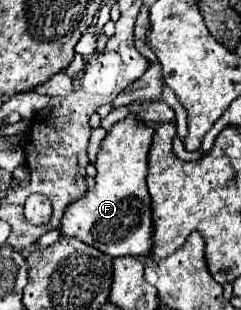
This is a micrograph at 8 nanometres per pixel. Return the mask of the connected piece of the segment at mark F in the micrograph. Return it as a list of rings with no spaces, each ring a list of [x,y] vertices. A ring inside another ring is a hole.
[[[136,113],[126,115],[114,123],[112,131],[104,137],[96,157],[96,185],[80,201],[68,205],[60,231],[64,237],[78,237],[80,241],[100,249],[110,257],[146,255],[154,243],[152,199],[146,187],[148,153],[156,127],[146,123]]]

